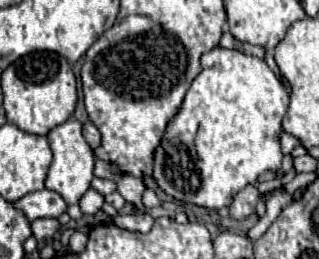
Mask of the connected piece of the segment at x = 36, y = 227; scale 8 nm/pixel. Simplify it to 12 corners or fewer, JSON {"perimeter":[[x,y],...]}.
{"perimeter":[[37,219],[31,223],[39,241],[59,233],[57,219]]}

